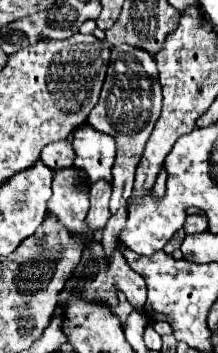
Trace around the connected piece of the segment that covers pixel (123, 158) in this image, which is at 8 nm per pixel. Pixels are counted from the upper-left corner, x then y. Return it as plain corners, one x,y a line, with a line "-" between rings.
119,45
111,51
111,61
107,69
107,77
103,83
101,99
97,107
87,117
87,125
91,125
95,131
103,131
111,137
115,137
117,143
117,157
113,165
113,195
111,195
111,219
103,227
101,243
105,247
105,257
109,257
115,247
119,233
123,231
127,223
127,199
133,189
133,177
137,163
143,155
143,147
147,143
147,137
151,135
151,129
161,113
161,85
157,75
155,59
145,53
143,49
135,49
131,45

